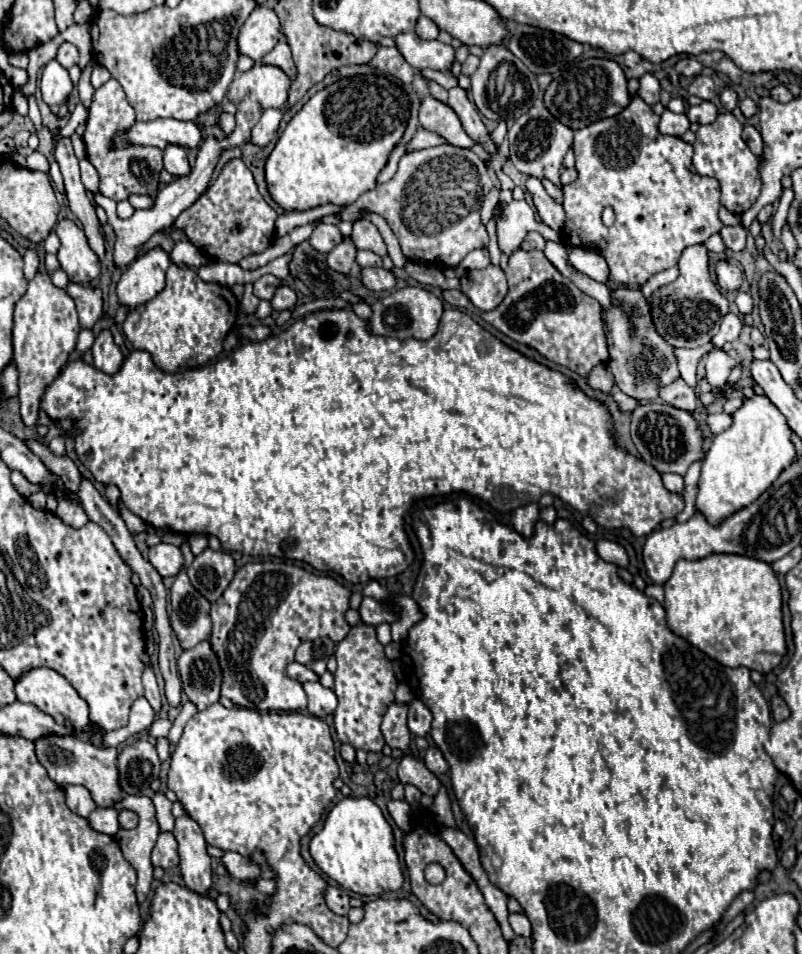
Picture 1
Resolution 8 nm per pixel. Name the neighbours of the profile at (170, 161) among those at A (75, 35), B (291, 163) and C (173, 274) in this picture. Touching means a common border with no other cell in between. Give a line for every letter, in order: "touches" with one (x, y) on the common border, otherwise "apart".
A: apart
B: apart
C: apart

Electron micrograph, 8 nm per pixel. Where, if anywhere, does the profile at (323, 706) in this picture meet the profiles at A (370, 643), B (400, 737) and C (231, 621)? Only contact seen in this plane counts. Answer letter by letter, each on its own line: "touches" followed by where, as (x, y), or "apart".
A: touches (336, 700)
B: apart
C: touches (305, 693)

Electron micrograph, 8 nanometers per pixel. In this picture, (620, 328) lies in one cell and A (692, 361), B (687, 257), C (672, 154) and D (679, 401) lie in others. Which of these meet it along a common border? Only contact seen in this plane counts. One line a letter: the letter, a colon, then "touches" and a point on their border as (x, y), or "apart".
A: touches (677, 363)
B: touches (655, 326)
C: touches (622, 285)
D: touches (666, 385)

